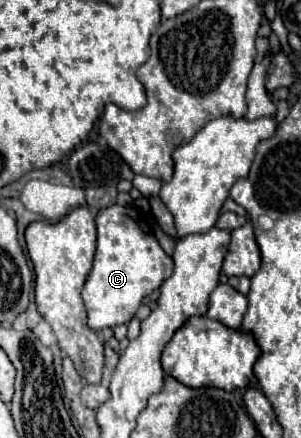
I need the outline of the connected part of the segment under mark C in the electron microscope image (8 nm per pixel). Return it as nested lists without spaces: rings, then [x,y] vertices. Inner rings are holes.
[[[111,205],[107,209],[101,209],[97,213],[97,253],[93,261],[93,269],[85,281],[83,287],[83,303],[89,317],[89,327],[99,331],[103,327],[115,327],[121,323],[129,323],[135,311],[139,309],[141,301],[173,273],[173,259],[161,249],[159,241],[151,233],[149,225],[143,219],[135,219],[129,215],[129,211],[121,205]]]

